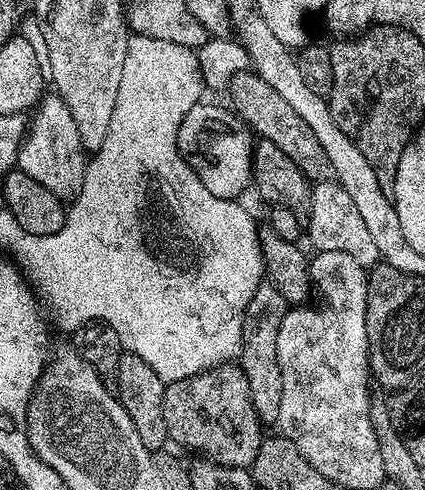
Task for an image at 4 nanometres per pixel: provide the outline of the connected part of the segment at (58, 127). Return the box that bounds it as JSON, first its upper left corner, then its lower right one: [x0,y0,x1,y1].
[16,94,86,201]

